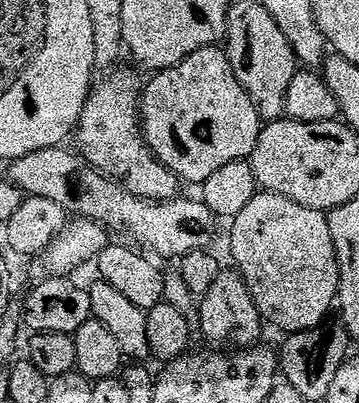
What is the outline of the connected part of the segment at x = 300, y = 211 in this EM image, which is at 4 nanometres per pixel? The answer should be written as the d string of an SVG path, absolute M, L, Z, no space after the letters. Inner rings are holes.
M258 191L247 207L232 217L233 229L229 232L229 248L233 251L236 271L245 279L247 290L266 325L282 328L282 333L302 332L326 323L329 311L334 311L341 291L341 271L331 238L331 226L326 213L299 206L274 192Z

